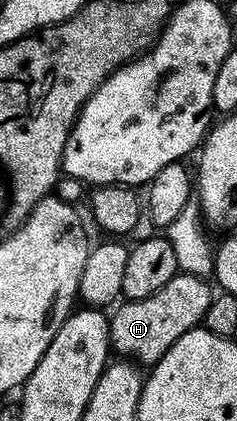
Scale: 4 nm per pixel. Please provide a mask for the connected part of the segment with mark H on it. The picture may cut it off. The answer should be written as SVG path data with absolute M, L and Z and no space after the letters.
M180 272L150 298L121 303L115 309L117 312L111 313L108 325L111 351L117 357L127 358L140 366L155 365L174 342L182 338L182 334L186 334L203 321L214 297L213 285L208 283L203 276L191 276Z

